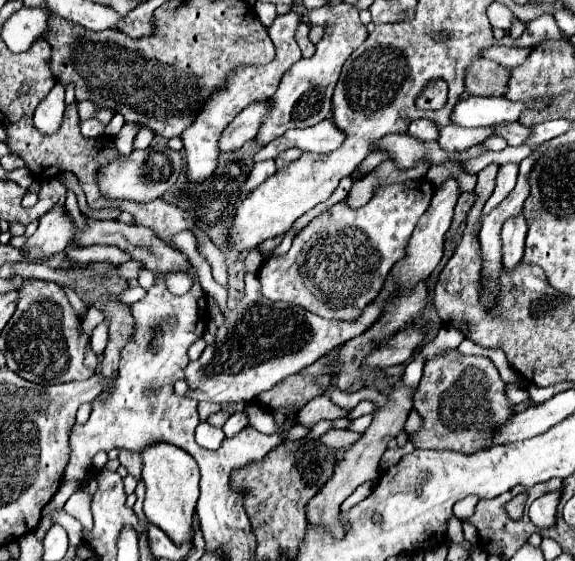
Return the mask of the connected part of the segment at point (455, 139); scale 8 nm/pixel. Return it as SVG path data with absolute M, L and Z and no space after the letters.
M457 124L439 126L439 144L445 152L465 152L467 148L489 138L491 128L493 126L487 128L463 128Z

